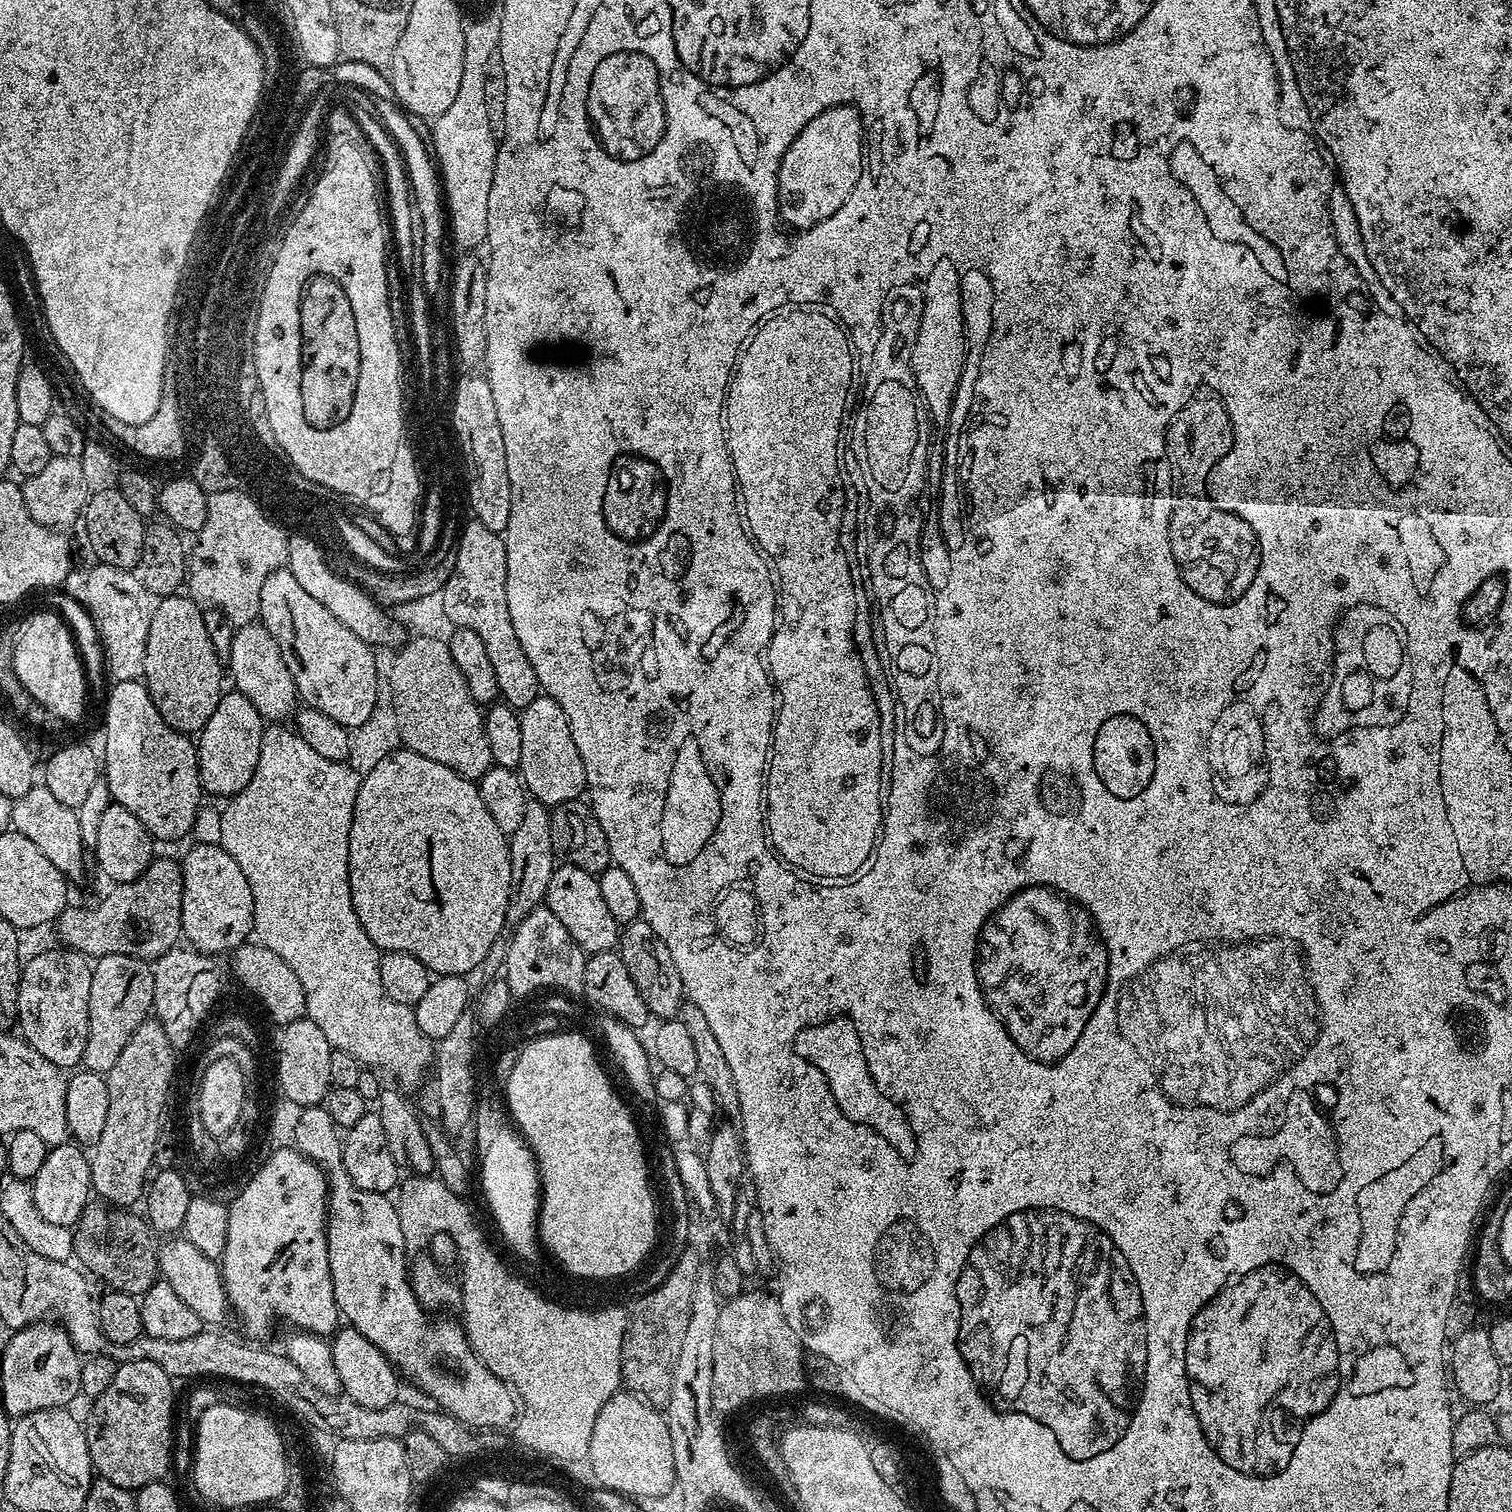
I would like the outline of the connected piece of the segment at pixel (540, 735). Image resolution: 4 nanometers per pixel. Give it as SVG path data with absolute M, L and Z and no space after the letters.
M541 694L530 702L530 706L519 709L519 714L522 758L518 771L529 797L547 806L581 799L588 787L586 766L582 754L578 754L578 746L574 746L574 734L570 734L566 710L562 710L554 698Z

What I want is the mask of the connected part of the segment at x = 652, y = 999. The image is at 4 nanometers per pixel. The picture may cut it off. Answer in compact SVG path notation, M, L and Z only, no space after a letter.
M643 918L623 925L618 936L618 951L622 962L626 962L626 970L630 978L634 978L634 986L638 986L638 994L642 994L642 1002L646 1002L649 1013L663 1022L679 1017L681 1005L685 1003L682 978L678 978L678 966L674 966L674 958L670 958L670 950L666 950L666 942L650 930Z

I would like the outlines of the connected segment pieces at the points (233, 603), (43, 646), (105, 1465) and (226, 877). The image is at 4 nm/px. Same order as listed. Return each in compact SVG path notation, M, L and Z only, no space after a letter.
M233 491L209 495L206 506L206 522L198 533L200 545L196 549L193 547L190 552L186 588L191 599L201 605L218 609L224 614L225 621L231 622L233 625L253 623L260 615L262 582L266 582L266 578L274 570L287 565L288 538L289 534L284 528L278 530L264 520L264 516L257 512L257 506L252 501L252 497Z
M52 610L36 612L20 628L12 646L12 665L18 674L18 682L46 710L50 710L61 722L80 720L84 716L84 699L89 699L89 687L85 681L84 666L71 628L63 617Z
M129 1360L121 1363L114 1374L114 1382L110 1382L110 1386L106 1390L102 1390L100 1396L95 1397L91 1401L92 1413L86 1419L86 1431L88 1433L88 1453L92 1459L93 1469L103 1479L110 1481L114 1486L122 1486L129 1490L135 1490L146 1486L155 1480L163 1480L169 1474L168 1467L172 1464L172 1384L173 1377L166 1374L166 1370L162 1370L162 1366L158 1366L154 1362L146 1362L145 1360Z
M219 843L194 845L182 859L180 873L180 930L183 939L197 948L197 953L231 953L253 935L254 894L250 894L250 882L246 882L246 874L242 874L238 862Z

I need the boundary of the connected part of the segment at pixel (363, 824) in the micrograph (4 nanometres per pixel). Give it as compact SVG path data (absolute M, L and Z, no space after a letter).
M395 750L382 758L372 769L363 773L358 790L358 798L354 802L354 818L350 822L350 846L348 847L348 877L350 878L350 894L354 902L354 910L358 914L358 922L362 922L362 930L370 934L370 942L380 949L381 953L405 952L418 962L427 966L429 973L436 976L463 976L479 969L494 945L506 928L508 899L511 896L511 864L509 837L490 818L490 810L486 810L486 802L482 802L479 787L469 777L457 769L442 766L431 755L423 756L412 750Z

